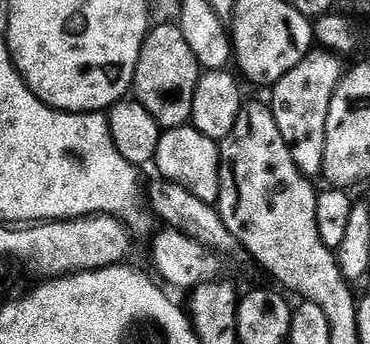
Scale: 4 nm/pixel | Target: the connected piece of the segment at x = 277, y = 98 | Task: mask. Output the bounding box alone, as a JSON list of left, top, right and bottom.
[269,52,343,177]

